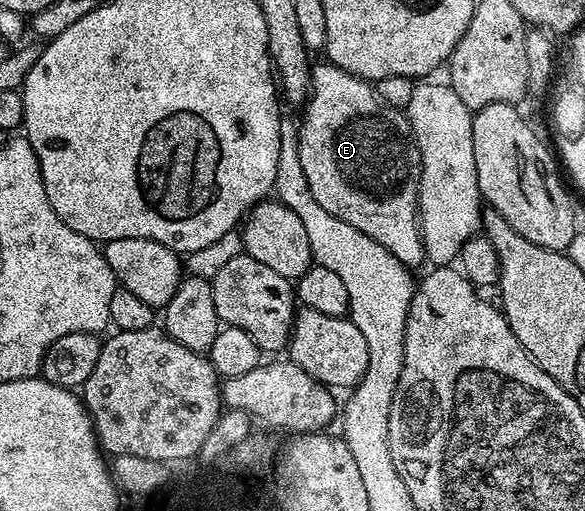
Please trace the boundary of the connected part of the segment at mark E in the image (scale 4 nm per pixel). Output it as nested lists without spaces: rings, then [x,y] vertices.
[[[321,60],[312,66],[312,84],[308,87],[308,97],[303,103],[304,119],[298,122],[298,137],[296,139],[296,151],[302,164],[302,172],[308,181],[308,190],[312,194],[313,200],[322,204],[330,216],[338,220],[346,220],[353,228],[358,228],[358,232],[366,232],[370,240],[378,240],[382,248],[389,250],[403,266],[416,268],[419,262],[425,261],[424,238],[420,235],[420,150],[416,147],[416,137],[412,134],[412,129],[408,123],[408,115],[403,110],[396,110],[389,103],[378,100],[376,88],[373,83],[354,76],[342,68],[332,65],[327,60]]]

